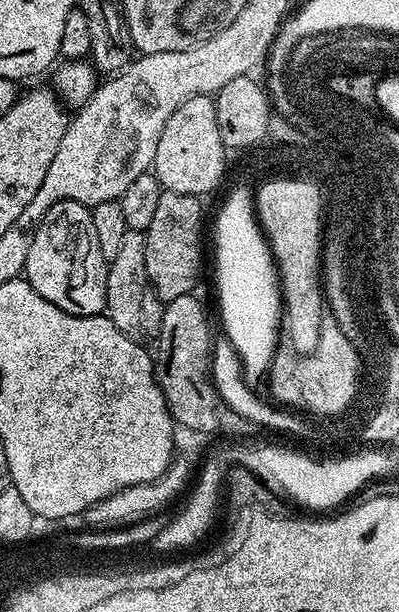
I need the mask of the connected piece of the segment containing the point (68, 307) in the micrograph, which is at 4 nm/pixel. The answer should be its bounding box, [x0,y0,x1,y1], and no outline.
[24,200,108,317]

